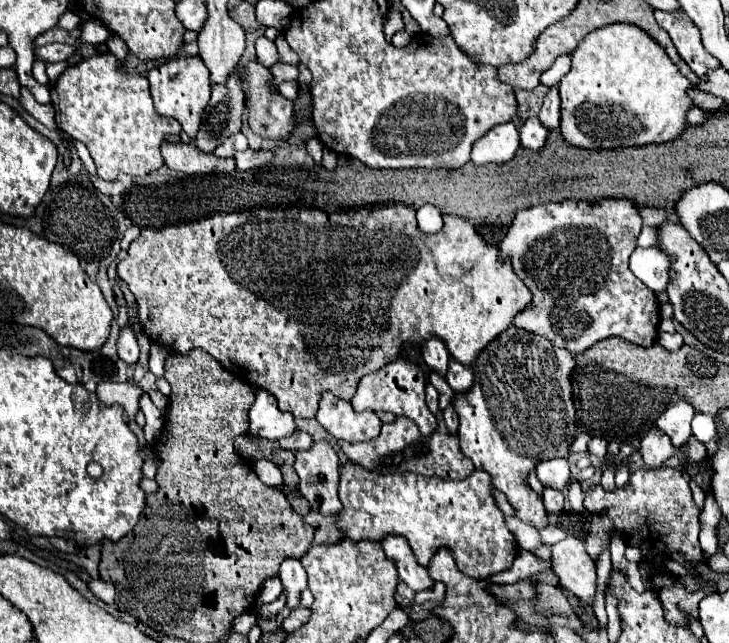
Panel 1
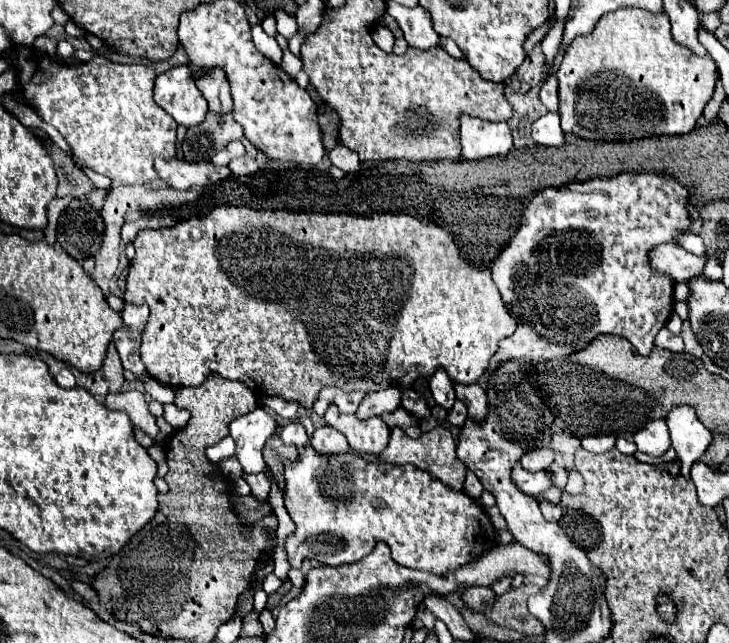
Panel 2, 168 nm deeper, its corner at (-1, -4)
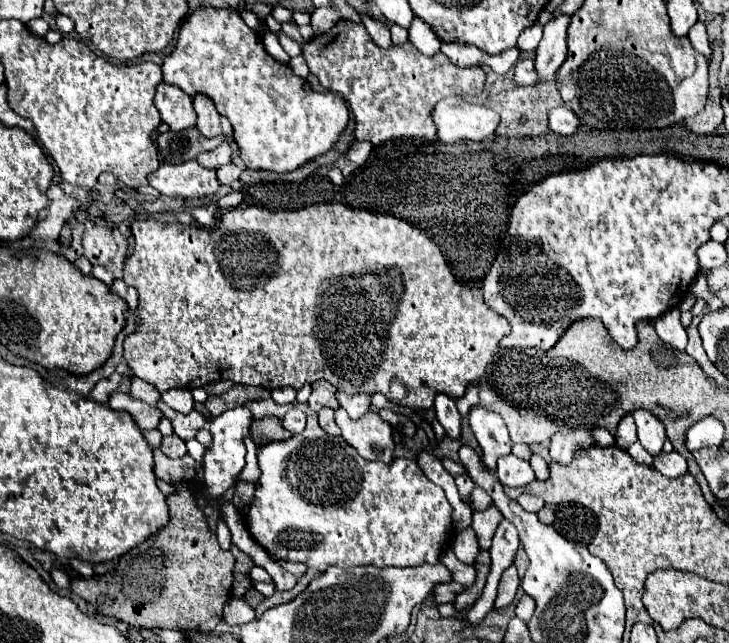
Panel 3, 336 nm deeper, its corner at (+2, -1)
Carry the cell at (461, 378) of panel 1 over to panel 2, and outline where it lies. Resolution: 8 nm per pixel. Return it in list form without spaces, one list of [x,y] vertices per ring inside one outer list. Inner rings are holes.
[[[455,384],[455,392],[457,398],[461,402],[465,402],[469,416],[475,420],[483,420],[487,414],[487,396],[485,390],[479,384],[471,384],[471,386],[463,386],[463,384]]]

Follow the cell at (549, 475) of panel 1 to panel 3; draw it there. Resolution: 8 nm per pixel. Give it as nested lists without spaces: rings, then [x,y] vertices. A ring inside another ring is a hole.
[[[512,453],[498,459],[496,475],[498,475],[500,483],[508,485],[508,487],[524,487],[536,479],[530,463],[514,457]]]

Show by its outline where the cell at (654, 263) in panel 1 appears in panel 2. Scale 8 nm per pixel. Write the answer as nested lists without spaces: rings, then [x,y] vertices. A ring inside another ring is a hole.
[[[671,242],[651,250],[651,270],[657,270],[657,274],[667,274],[669,278],[675,278],[675,282],[685,282],[701,274],[703,266],[705,256],[693,256]]]

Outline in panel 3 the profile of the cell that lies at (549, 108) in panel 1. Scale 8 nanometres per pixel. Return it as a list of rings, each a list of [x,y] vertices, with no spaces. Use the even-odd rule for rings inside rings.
[[[520,59],[516,63],[514,69],[514,83],[518,87],[526,87],[526,85],[534,85],[536,83],[536,75],[534,75],[534,61],[532,59]]]

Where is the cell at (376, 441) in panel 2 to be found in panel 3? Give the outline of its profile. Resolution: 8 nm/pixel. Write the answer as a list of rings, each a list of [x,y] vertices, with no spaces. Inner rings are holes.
[[[344,409],[336,411],[336,423],[342,429],[342,437],[364,459],[392,463],[394,453],[394,429],[380,419],[378,413],[368,413],[364,419],[350,419]]]

